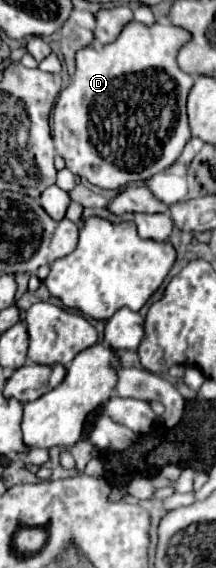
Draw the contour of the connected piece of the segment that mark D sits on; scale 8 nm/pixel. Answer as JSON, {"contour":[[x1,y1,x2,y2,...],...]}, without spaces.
{"contour":[[130,21,116,41,102,47,86,47,76,55,76,73,72,83,58,95,54,107,54,147,66,161,66,167,100,189,124,189,134,181,148,181,176,163,184,145,192,139,186,115,186,97,194,79,180,71,176,63,178,49,190,39,190,33,170,23,142,25]]}

